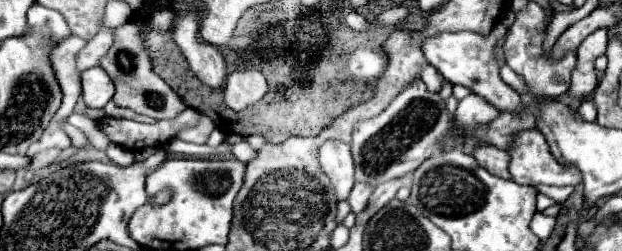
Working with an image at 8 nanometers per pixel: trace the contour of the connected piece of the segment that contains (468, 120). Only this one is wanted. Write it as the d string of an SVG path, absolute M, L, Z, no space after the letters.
M468 94L456 108L454 122L450 132L442 138L440 152L446 150L462 150L464 154L472 154L480 146L488 146L484 140L474 140L474 128L480 124L490 124L498 116L498 110L476 94Z

